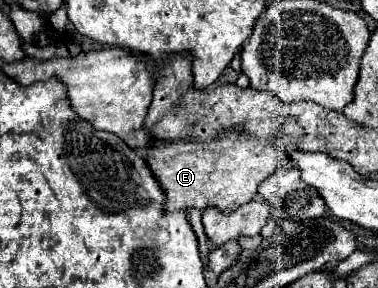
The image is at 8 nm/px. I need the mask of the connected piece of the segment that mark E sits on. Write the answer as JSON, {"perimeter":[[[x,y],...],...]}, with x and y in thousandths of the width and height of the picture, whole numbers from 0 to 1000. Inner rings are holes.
{"perimeter":[[[778,417],[751,431],[751,458],[751,479],[667,486],[667,472],[614,451],[550,500],[508,500],[503,486],[466,486],[466,500],[407,500],[386,528],[381,556],[439,674],[434,729],[497,736],[503,722],[577,722],[593,743],[614,743],[630,715],[677,681],[693,625],[704,625],[730,583],[751,583],[751,521],[783,514],[778,500],[799,472],[794,438]]]}

